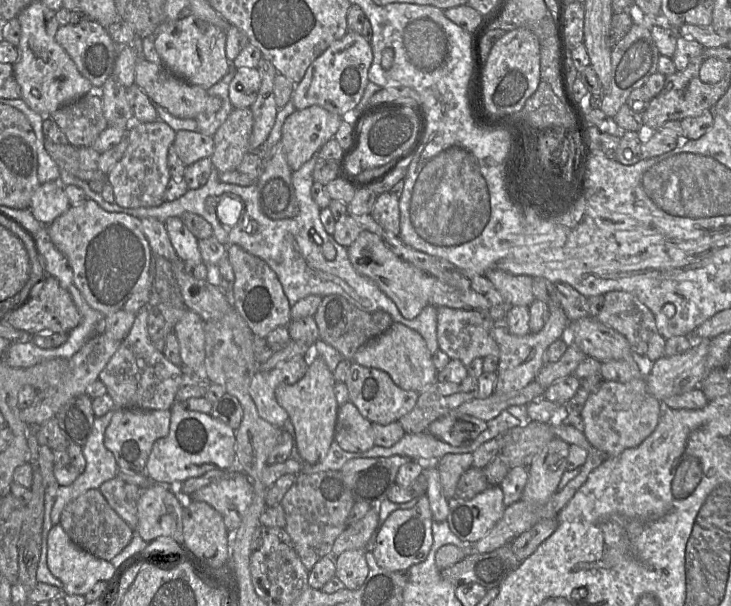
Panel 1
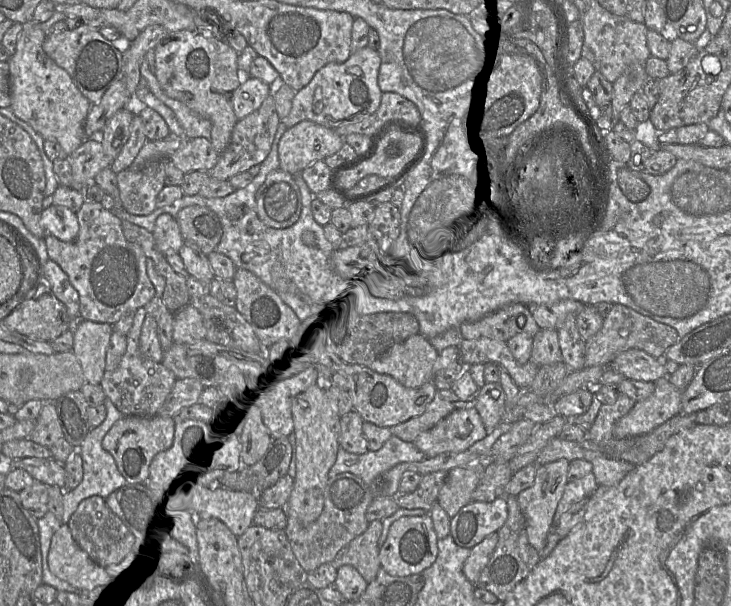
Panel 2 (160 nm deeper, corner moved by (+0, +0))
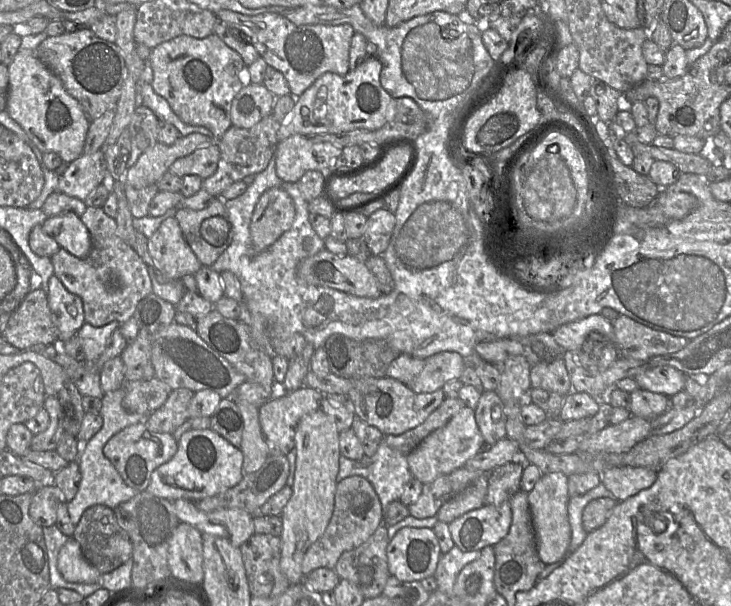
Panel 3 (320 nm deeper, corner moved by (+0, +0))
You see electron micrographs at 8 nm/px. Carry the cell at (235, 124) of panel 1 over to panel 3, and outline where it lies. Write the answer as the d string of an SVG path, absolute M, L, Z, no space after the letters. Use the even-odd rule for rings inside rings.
M215 34L204 39L181 35L152 49L149 63L153 70L151 84L155 93L168 102L173 112L184 123L205 127L211 131L215 140L219 140L232 125L232 101L243 87L239 80L239 72L245 66L241 56Z

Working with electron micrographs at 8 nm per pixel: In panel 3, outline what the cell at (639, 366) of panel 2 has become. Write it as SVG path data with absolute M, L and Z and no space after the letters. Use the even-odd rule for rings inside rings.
M652 366L638 373L634 380L639 388L672 397L685 389L685 374L671 366Z

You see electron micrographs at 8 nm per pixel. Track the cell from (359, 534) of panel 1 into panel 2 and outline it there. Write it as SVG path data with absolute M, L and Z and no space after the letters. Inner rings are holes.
M381 520L370 522L366 531L343 547L331 564L336 569L343 565L352 565L368 583L372 582L382 567L378 546L382 529Z

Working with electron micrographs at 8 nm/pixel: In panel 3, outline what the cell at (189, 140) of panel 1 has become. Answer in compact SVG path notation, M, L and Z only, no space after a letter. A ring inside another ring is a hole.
M213 143L177 159L168 171L181 178L187 175L197 175L204 180L216 172L219 158L219 146Z

